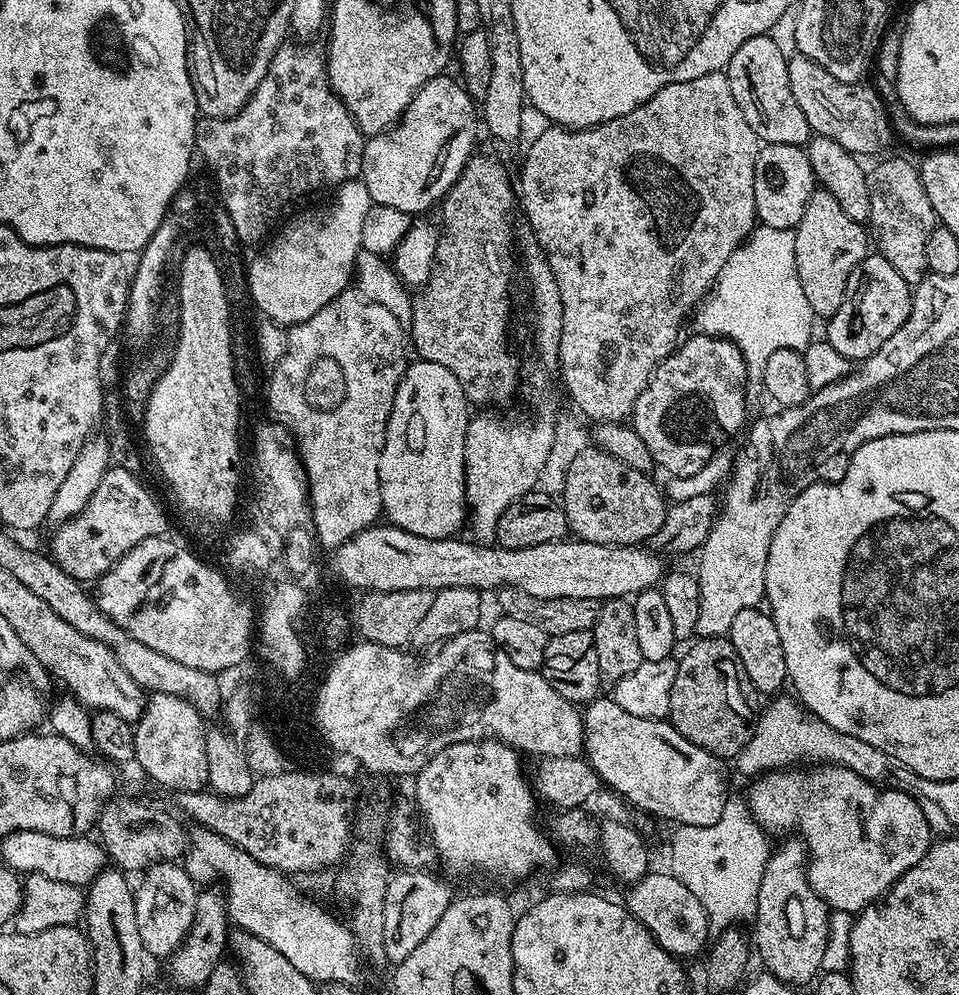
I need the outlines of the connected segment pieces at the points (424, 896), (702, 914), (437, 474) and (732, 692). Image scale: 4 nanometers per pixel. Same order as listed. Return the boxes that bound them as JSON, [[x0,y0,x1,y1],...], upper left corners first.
[[382,870,454,962],[622,871,710,958],[378,360,470,540],[667,636,758,758]]

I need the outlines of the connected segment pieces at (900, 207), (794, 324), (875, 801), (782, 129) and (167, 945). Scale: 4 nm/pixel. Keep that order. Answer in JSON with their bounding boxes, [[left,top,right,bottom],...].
[[866,159,938,286],[695,224,814,381],[746,763,934,914],[726,35,810,145],[135,862,198,958]]

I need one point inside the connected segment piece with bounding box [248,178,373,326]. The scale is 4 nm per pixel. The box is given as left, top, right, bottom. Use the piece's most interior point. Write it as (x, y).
(311, 261)

